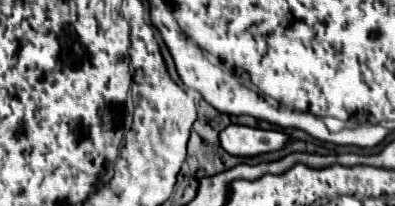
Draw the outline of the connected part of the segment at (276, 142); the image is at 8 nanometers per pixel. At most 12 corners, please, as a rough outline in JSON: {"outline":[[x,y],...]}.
{"outline":[[227,126],[221,148],[233,156],[257,156],[283,148],[277,130]]}

